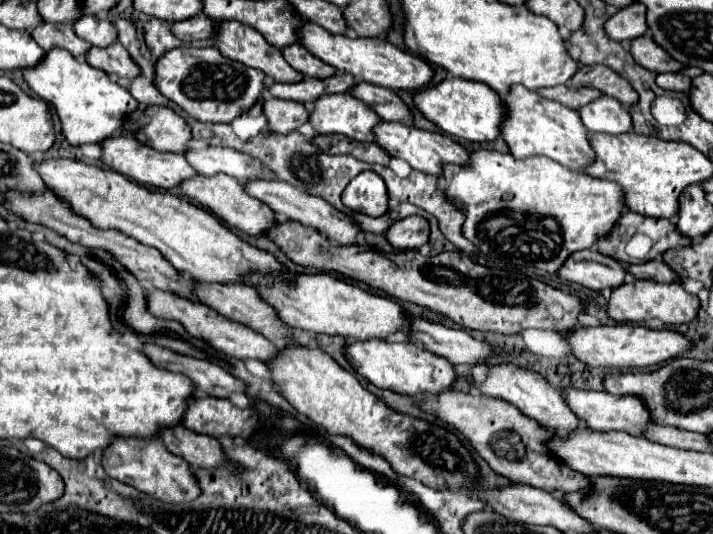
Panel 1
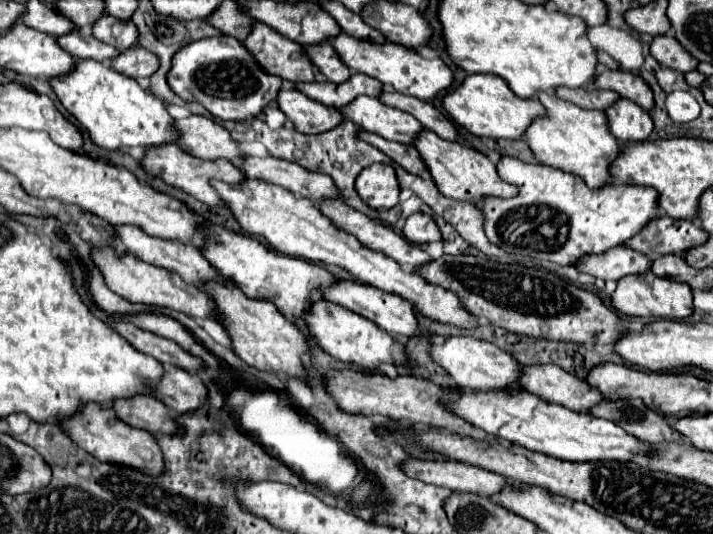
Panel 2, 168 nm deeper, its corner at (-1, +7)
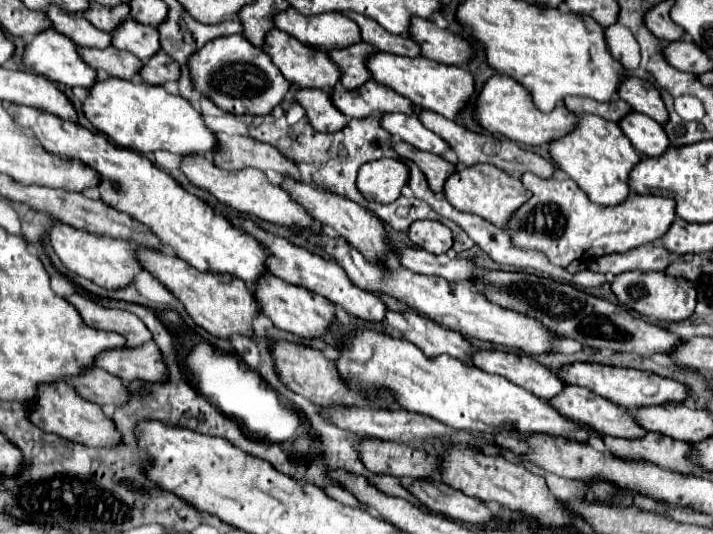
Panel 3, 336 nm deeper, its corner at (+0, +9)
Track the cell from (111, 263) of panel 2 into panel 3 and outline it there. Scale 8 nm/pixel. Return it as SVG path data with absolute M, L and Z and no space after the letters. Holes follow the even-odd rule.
M54 220L54 226L48 230L48 236L54 252L58 254L58 258L68 270L96 282L102 288L112 288L112 290L124 288L132 282L134 274L142 272L142 266L138 264L132 252L134 250L132 242L116 240L110 236L96 236L96 234L90 234L88 230L76 230L58 220Z

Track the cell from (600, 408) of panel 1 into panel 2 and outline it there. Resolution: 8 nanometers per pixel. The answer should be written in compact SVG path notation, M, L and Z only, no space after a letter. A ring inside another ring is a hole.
M555 364L523 366L519 380L525 390L537 394L545 402L561 404L573 412L589 414L593 406L605 400L603 394L595 386L589 386L587 380L579 380Z

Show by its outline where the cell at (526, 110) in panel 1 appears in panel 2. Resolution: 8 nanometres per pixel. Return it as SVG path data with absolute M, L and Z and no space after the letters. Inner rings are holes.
M537 92L537 98L543 104L545 114L535 118L523 136L537 162L581 176L589 188L601 188L607 184L607 166L617 158L619 146L607 128L605 114L601 110L581 110L579 106L557 98L553 92Z

